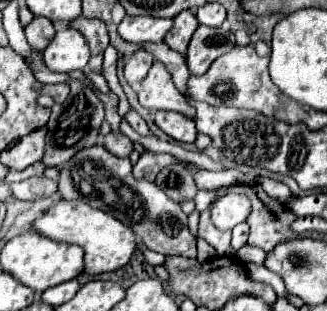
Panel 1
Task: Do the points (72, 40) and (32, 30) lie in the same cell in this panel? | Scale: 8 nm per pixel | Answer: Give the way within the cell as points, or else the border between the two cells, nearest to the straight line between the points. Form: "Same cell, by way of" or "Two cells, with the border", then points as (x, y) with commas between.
Two cells, with the border (43, 53), (45, 51), (45, 48), (47, 48), (47, 46), (49, 46), (49, 44), (53, 41), (53, 38), (55, 38), (55, 34), (58, 28)

